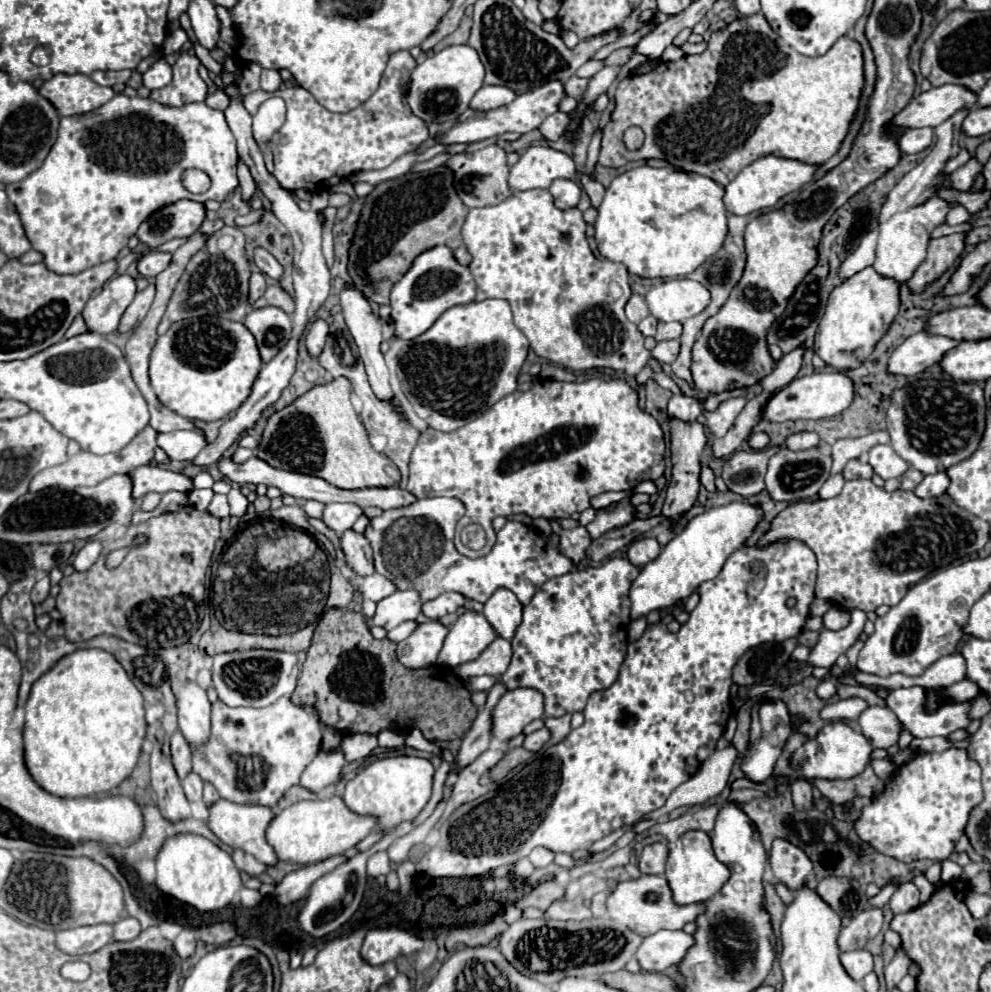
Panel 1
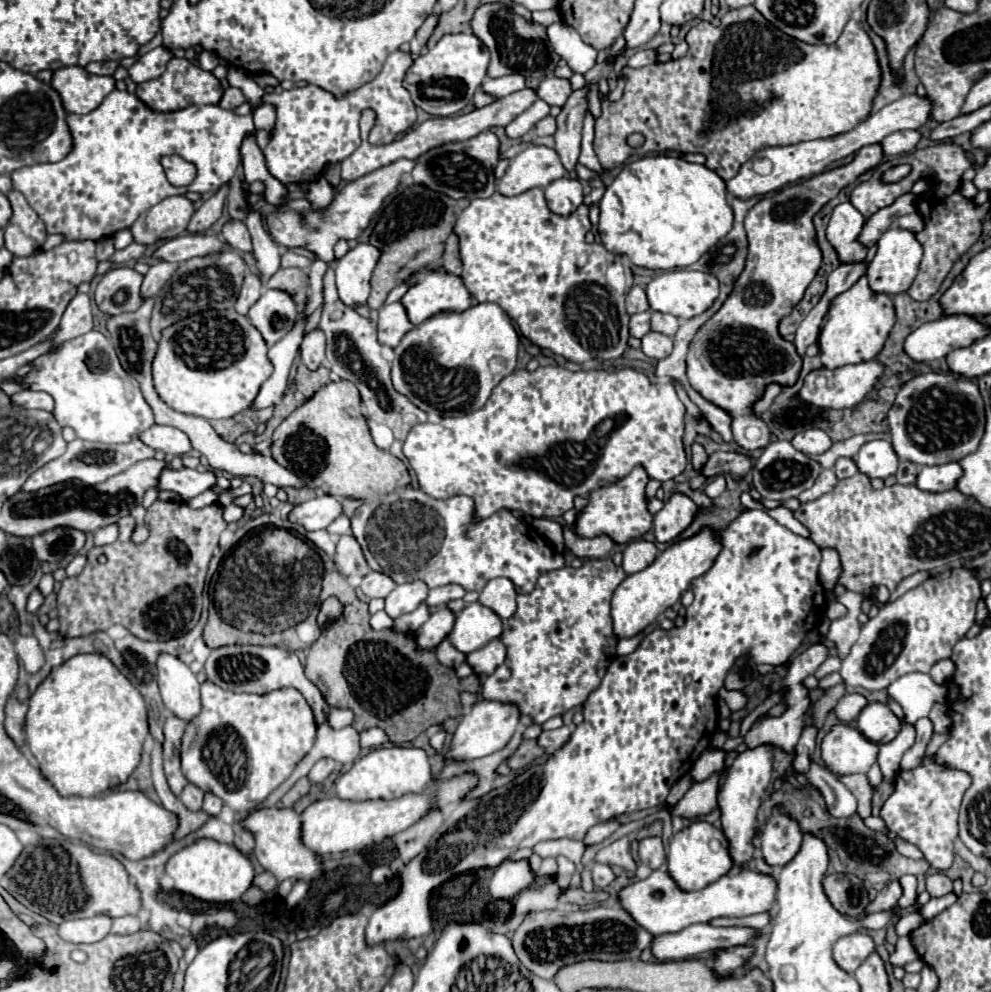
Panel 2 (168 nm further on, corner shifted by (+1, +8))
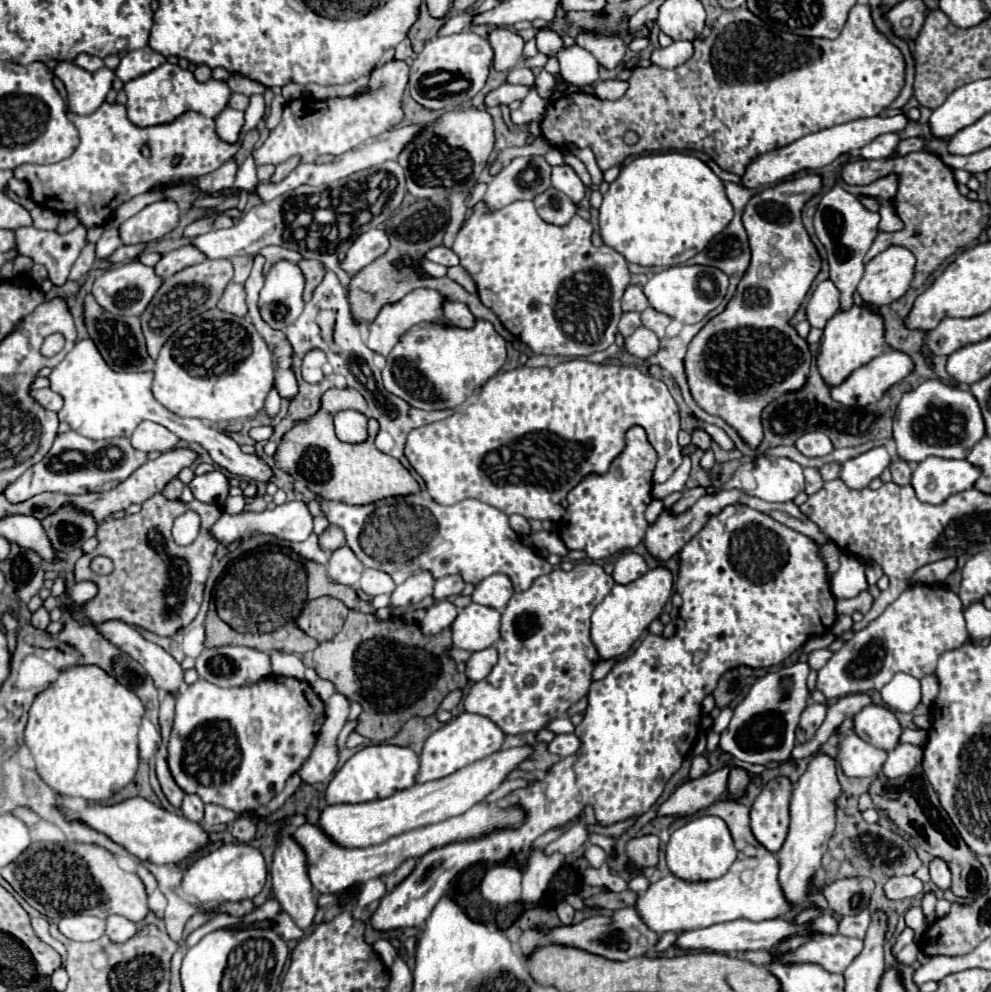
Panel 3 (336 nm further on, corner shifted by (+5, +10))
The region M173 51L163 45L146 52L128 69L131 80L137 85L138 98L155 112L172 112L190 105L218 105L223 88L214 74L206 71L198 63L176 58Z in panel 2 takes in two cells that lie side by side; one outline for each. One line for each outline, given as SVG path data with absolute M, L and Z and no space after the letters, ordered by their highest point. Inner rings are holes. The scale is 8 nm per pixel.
M163 45L146 52L128 69L131 80L135 84L156 80L166 70L169 60L173 57L172 53L173 51Z
M173 56L162 76L156 80L138 84L135 93L146 106L155 112L172 112L190 105L218 105L223 93L223 88L220 85L218 78L215 78L212 72L201 68L198 63L192 64L185 57L176 58Z

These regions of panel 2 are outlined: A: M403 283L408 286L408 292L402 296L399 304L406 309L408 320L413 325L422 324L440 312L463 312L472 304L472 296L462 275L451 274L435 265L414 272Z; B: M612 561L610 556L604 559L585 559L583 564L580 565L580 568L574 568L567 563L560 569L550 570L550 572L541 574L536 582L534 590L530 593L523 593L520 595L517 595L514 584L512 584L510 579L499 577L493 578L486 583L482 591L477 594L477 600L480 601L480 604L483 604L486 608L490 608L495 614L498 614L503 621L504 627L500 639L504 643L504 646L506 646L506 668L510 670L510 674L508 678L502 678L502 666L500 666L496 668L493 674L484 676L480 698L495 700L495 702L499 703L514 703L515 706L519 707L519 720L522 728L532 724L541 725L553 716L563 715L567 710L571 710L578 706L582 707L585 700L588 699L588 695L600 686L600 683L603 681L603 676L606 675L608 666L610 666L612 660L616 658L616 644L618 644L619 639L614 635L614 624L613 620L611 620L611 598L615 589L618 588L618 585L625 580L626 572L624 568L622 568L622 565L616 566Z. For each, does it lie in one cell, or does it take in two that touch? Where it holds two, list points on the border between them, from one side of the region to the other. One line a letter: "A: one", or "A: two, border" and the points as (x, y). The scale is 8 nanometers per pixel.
A: one
B: two, border (517, 595), (515, 612), (503, 621)

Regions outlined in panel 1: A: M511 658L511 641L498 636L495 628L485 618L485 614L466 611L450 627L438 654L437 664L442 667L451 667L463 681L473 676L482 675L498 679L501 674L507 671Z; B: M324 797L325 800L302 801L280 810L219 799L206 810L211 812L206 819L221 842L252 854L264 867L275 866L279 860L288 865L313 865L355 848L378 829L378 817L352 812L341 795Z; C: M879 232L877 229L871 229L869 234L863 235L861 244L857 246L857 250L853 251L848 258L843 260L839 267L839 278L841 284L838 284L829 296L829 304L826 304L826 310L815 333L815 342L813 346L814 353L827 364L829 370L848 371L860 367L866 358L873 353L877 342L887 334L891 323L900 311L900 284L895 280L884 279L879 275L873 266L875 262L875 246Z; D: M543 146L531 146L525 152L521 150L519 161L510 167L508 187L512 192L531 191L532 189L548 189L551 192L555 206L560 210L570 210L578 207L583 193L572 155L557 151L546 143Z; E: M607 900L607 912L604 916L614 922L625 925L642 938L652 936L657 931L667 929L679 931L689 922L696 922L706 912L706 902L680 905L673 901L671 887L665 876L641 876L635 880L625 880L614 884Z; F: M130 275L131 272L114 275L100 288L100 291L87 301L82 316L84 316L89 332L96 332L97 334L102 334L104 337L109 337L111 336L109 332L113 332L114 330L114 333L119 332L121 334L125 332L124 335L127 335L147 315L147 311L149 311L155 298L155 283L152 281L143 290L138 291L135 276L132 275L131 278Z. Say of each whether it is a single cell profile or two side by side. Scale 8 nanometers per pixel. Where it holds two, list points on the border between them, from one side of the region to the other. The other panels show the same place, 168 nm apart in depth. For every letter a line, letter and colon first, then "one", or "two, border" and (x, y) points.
A: two, border (498, 637), (474, 659), (465, 661), (454, 669)
B: two, border (276, 810), (273, 819), (266, 829), (265, 839), (274, 849), (279, 859)
C: two, border (871, 267), (867, 266), (841, 281)
D: two, border (576, 180), (556, 178), (548, 189)
E: one
F: two, border (138, 291), (122, 314), (117, 326), (118, 331)

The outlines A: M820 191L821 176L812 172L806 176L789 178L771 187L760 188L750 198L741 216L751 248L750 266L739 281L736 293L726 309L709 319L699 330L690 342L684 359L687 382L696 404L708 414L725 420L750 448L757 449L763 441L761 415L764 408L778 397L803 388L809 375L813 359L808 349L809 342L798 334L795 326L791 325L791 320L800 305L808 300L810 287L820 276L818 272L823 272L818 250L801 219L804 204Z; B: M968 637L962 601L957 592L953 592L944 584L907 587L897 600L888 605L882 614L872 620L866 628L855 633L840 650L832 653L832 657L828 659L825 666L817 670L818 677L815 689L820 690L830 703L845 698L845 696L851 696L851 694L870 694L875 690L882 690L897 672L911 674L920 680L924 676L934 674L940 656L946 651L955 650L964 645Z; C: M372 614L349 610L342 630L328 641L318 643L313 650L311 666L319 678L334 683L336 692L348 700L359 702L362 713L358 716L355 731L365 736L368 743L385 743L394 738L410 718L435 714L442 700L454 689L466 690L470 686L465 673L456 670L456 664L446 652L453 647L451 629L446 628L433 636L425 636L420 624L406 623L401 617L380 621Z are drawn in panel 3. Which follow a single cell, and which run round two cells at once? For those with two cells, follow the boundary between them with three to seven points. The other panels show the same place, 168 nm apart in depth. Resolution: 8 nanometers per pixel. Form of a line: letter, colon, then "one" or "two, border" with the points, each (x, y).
A: one
B: one
C: one

